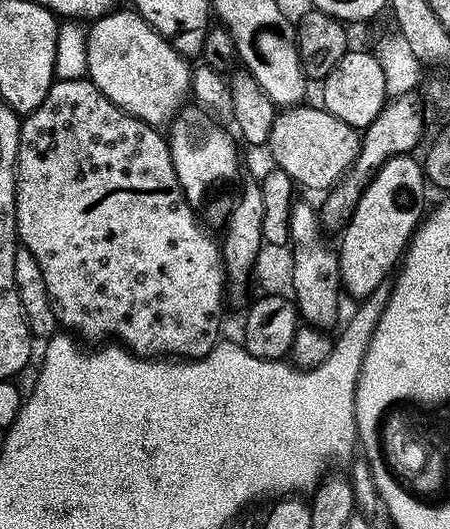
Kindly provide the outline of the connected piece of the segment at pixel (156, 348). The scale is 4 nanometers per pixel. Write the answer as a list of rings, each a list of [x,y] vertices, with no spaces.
[[[62,78],[53,81],[46,100],[34,108],[20,123],[20,147],[16,157],[16,232],[23,249],[29,250],[42,268],[42,280],[46,280],[46,292],[52,301],[56,321],[65,331],[88,344],[104,344],[118,340],[137,358],[163,359],[175,356],[180,360],[205,358],[221,341],[220,309],[224,306],[226,275],[221,254],[221,243],[211,238],[200,227],[197,211],[188,203],[184,190],[178,184],[174,172],[172,153],[167,137],[155,126],[138,120],[111,102],[93,82],[84,78]]]

